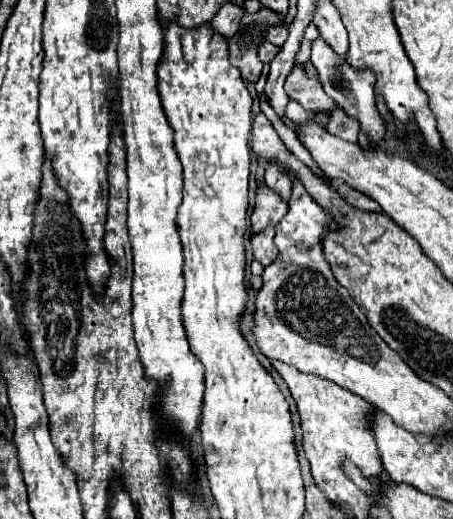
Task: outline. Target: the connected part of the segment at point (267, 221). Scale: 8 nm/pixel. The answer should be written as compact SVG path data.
M265 184L257 186L257 202L251 214L251 232L275 226L287 214L287 200L279 198L275 190L267 190Z

